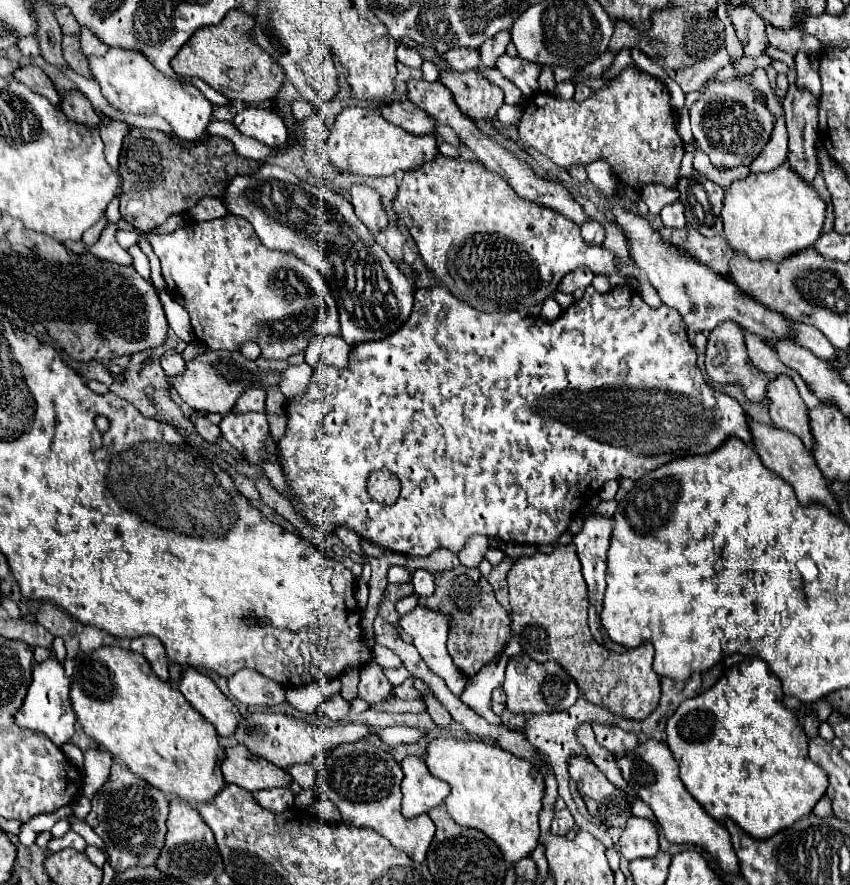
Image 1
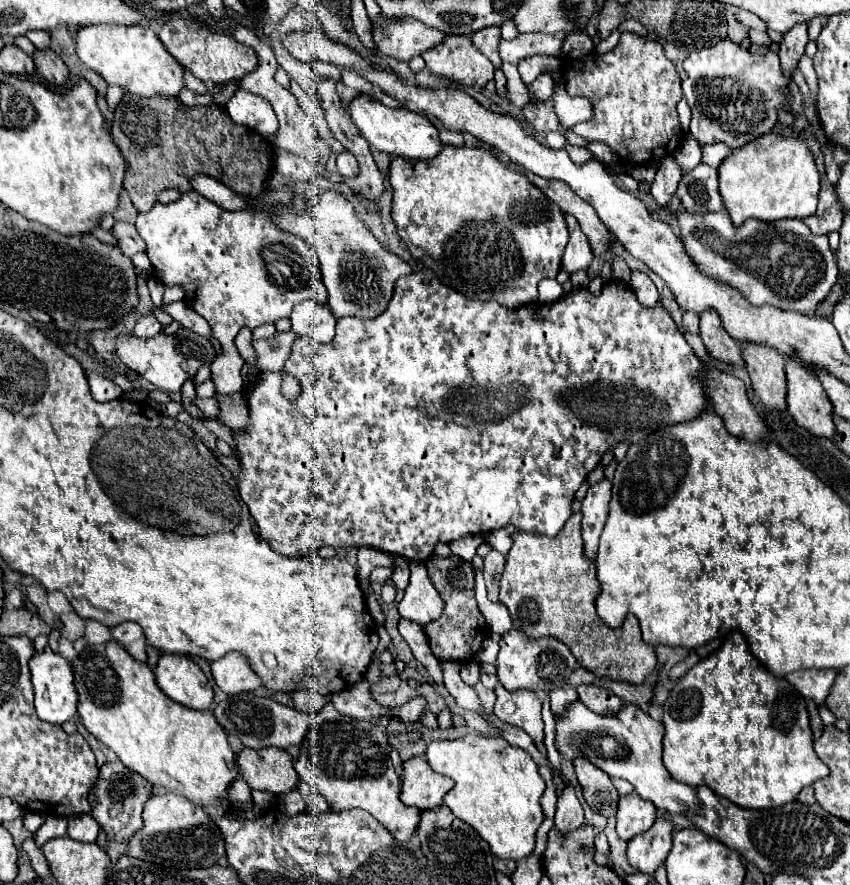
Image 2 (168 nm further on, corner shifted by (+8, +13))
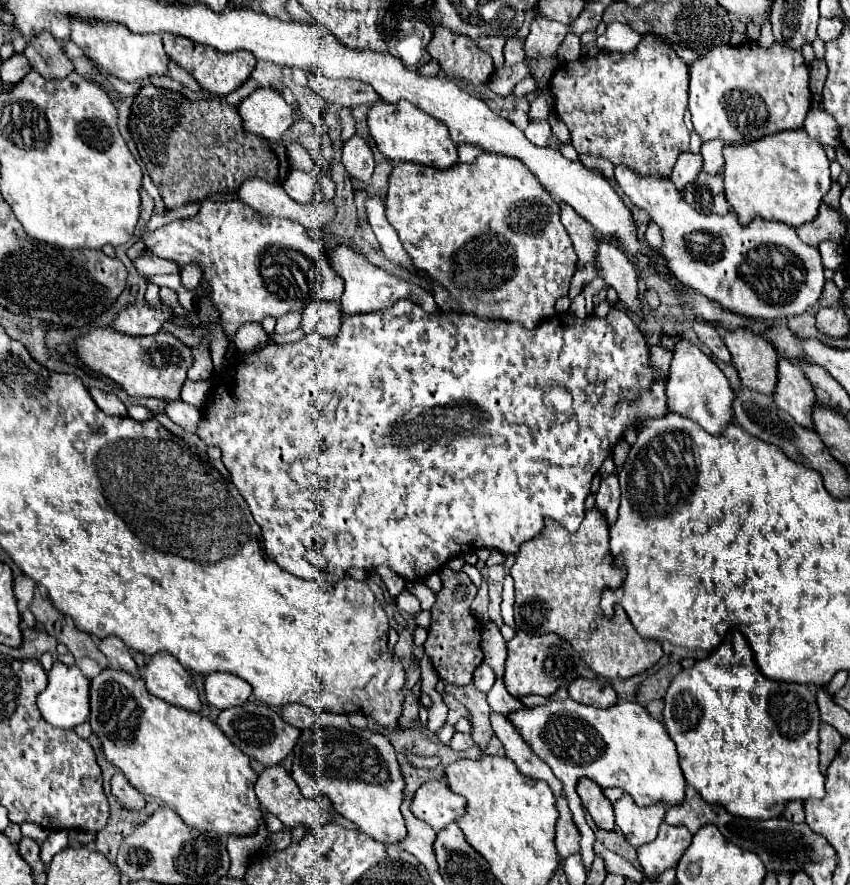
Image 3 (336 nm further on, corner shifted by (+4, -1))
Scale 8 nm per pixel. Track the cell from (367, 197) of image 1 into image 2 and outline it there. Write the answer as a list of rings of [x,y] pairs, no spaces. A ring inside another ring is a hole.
[[[344,150],[344,152],[340,152],[338,154],[338,158],[336,158],[336,162],[338,162],[338,170],[340,170],[340,174],[342,176],[358,176],[358,164],[356,164],[356,158],[348,152],[348,150]]]

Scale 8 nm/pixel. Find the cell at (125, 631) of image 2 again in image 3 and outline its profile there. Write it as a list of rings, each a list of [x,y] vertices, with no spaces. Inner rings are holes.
[[[116,636],[104,638],[104,640],[100,642],[100,650],[102,650],[102,654],[104,654],[112,664],[118,664],[118,668],[122,668],[122,670],[126,670],[126,672],[130,672],[130,674],[136,674],[136,676],[140,674],[138,664],[134,662],[128,646],[126,646],[120,638],[116,638]]]

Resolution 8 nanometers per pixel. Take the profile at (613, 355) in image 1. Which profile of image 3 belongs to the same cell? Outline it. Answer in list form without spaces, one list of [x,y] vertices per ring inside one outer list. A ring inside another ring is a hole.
[[[402,300],[396,302],[392,308],[382,310],[382,312],[372,312],[372,314],[356,314],[356,316],[348,316],[342,322],[342,330],[338,334],[338,338],[334,342],[322,338],[320,334],[308,334],[302,340],[294,342],[294,344],[286,344],[286,346],[266,346],[254,354],[246,354],[246,358],[250,358],[250,364],[242,362],[242,354],[238,356],[236,364],[228,364],[228,370],[222,370],[220,374],[212,374],[214,380],[214,392],[210,396],[210,404],[206,406],[204,412],[204,420],[200,422],[198,428],[198,436],[212,446],[218,446],[222,450],[222,462],[228,468],[234,486],[238,488],[238,492],[242,494],[242,498],[248,502],[250,512],[254,514],[254,520],[258,522],[258,526],[262,528],[262,538],[264,538],[264,548],[268,558],[272,558],[282,570],[304,578],[304,580],[324,580],[324,582],[336,582],[340,578],[344,578],[348,568],[362,568],[362,570],[372,570],[376,566],[388,566],[392,568],[398,576],[402,576],[408,582],[420,582],[424,580],[428,574],[440,570],[448,560],[460,556],[460,554],[468,554],[474,548],[494,548],[506,554],[516,554],[518,546],[536,538],[538,534],[542,534],[544,530],[544,518],[552,518],[556,520],[560,526],[564,526],[568,532],[576,532],[580,522],[584,520],[584,500],[590,494],[590,482],[592,476],[598,472],[598,468],[602,466],[602,462],[612,454],[614,446],[624,438],[624,432],[628,428],[640,430],[644,426],[646,420],[650,418],[662,418],[664,414],[668,414],[666,408],[666,394],[664,394],[664,384],[668,382],[668,372],[664,376],[664,380],[656,380],[656,368],[650,362],[650,348],[646,342],[644,332],[634,324],[634,320],[626,314],[626,310],[620,308],[610,308],[606,318],[598,318],[598,316],[586,316],[586,318],[578,318],[574,314],[554,314],[552,318],[546,318],[540,326],[528,330],[522,328],[518,324],[512,322],[500,322],[500,320],[482,320],[476,318],[472,314],[466,312],[456,312],[456,310],[438,310],[436,314],[428,314],[424,310],[420,310],[420,306],[416,306],[414,302]]]

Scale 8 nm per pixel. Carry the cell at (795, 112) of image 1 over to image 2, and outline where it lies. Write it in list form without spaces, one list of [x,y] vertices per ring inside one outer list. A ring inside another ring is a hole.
[[[796,26],[790,28],[790,30],[782,36],[778,56],[780,56],[780,62],[782,62],[784,74],[786,74],[790,80],[792,80],[792,70],[798,66],[798,60],[800,60],[800,56],[804,54],[806,42],[808,42],[808,32],[806,32],[806,30],[800,30],[800,28],[796,28]]]

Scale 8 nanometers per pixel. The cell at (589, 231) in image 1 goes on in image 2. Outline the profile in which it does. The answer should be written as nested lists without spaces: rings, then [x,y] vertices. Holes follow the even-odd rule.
[[[566,216],[566,222],[568,222],[568,232],[570,232],[570,242],[564,252],[562,268],[566,272],[574,274],[578,270],[586,270],[594,256],[592,256],[592,248],[588,244],[588,238],[584,236],[584,232],[578,226],[578,220],[574,216]]]

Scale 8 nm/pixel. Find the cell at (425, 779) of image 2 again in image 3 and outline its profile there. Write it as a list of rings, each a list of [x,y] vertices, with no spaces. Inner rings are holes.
[[[430,780],[430,782],[424,782],[414,792],[410,810],[416,818],[424,820],[436,832],[440,832],[450,822],[454,822],[460,814],[464,814],[464,806],[466,806],[466,800],[450,792],[450,788],[444,782]]]

